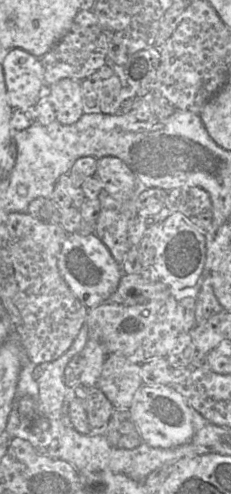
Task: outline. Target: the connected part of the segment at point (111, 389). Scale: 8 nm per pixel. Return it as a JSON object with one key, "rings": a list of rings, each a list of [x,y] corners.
{"rings":[[[108,353],[97,387],[115,409],[129,409],[134,394],[143,385],[141,364],[136,364],[117,353]]]}

